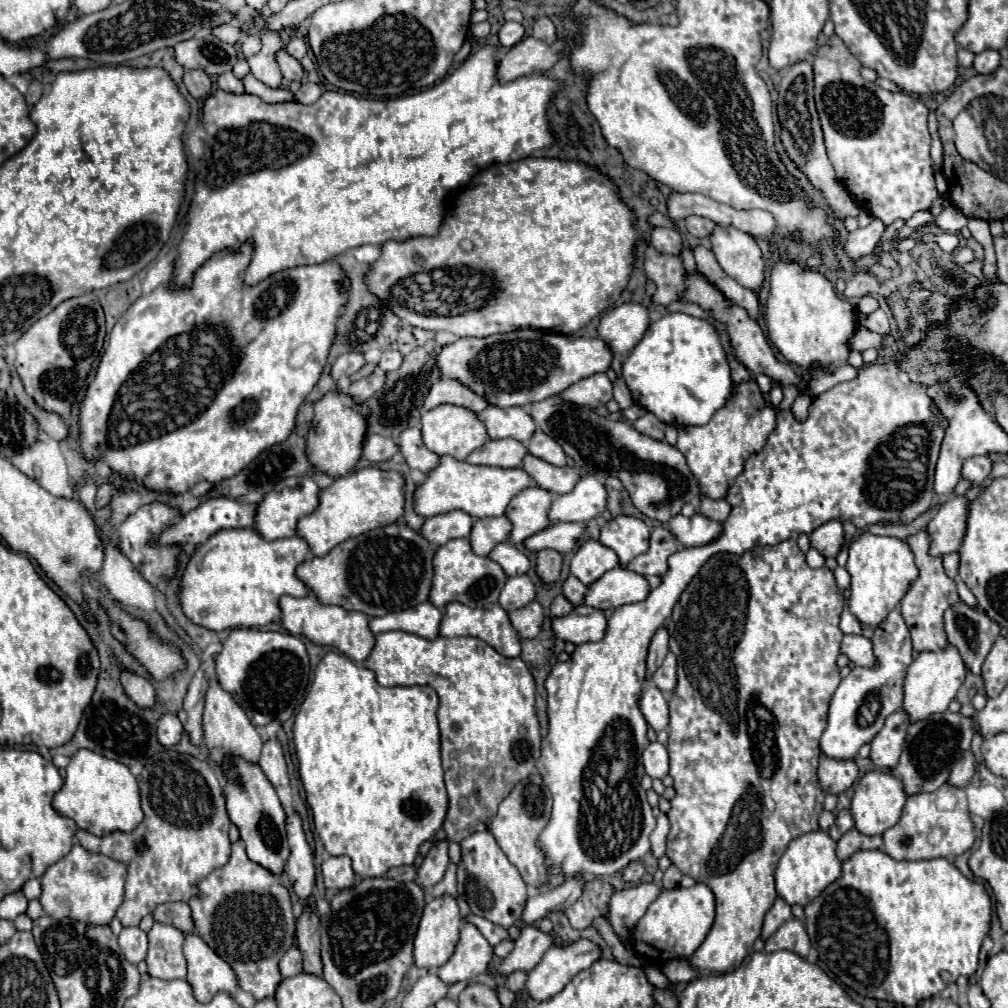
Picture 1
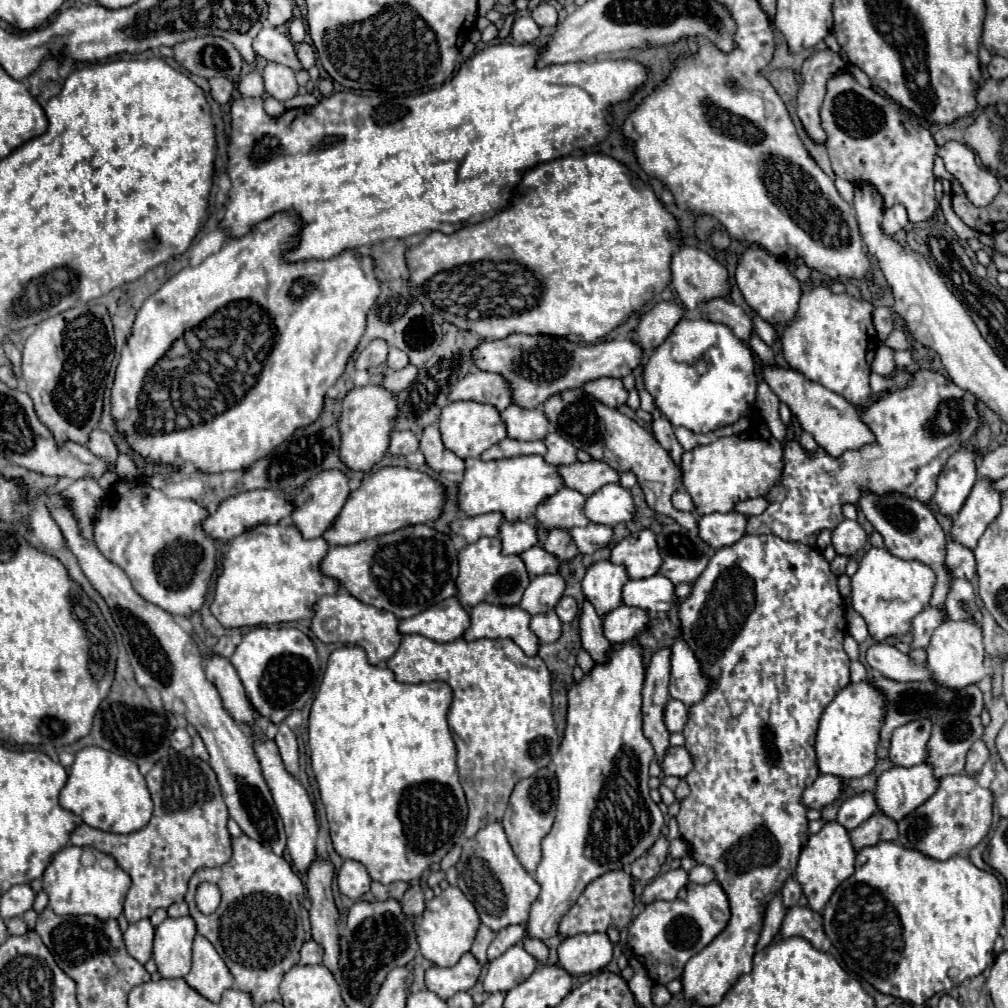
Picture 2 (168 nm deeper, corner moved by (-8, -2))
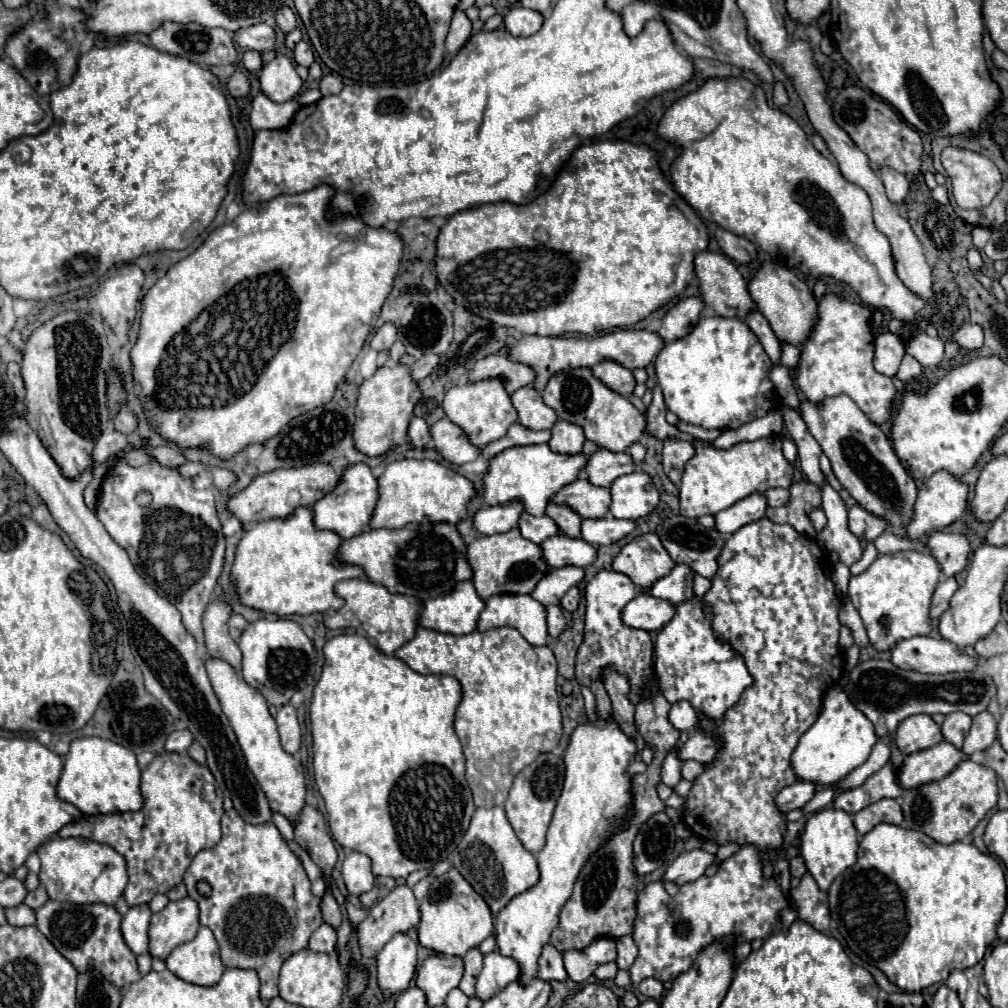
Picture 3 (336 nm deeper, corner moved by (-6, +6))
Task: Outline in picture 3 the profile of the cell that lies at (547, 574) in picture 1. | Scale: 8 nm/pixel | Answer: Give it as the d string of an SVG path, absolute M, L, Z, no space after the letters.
M550 502L546 508L546 516L550 516L556 522L560 534L564 534L568 538L580 538L582 518L574 510L570 510L568 506L558 506L558 504Z

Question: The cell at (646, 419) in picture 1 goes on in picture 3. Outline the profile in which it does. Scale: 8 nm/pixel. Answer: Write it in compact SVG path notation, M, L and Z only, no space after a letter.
M666 438L664 450L662 450L662 464L666 476L678 486L684 464L694 456L694 446L690 442L678 440L678 438Z

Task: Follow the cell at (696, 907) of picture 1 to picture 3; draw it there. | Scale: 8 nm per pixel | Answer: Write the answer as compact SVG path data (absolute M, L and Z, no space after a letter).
M744 846L724 860L714 876L702 876L680 886L674 898L666 894L662 882L646 884L638 894L638 916L632 932L638 946L638 956L630 966L632 984L638 986L644 978L674 980L692 966L692 960L704 946L720 936L738 934L736 942L770 936L770 932L780 928L778 914L788 904L774 878L766 880L762 876L762 860L754 846Z

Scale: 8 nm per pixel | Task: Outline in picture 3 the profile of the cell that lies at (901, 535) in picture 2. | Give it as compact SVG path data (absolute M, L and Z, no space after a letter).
M846 394L824 398L818 406L810 400L804 400L800 402L800 414L810 434L816 438L822 452L828 456L832 472L840 480L840 484L852 494L852 498L862 508L886 520L888 530L894 536L904 538L908 534L908 524L914 518L918 488L912 476L896 458L892 444L880 430L880 426L868 420L868 416Z

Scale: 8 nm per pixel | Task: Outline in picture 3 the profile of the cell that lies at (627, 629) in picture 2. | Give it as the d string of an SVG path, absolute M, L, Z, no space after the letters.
M638 594L622 608L622 622L630 628L642 628L646 632L660 630L674 616L674 604L658 600L648 594Z

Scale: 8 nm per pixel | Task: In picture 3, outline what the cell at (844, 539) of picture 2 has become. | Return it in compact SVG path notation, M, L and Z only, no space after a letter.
M856 504L848 510L848 528L858 540L876 540L886 530L886 522Z

